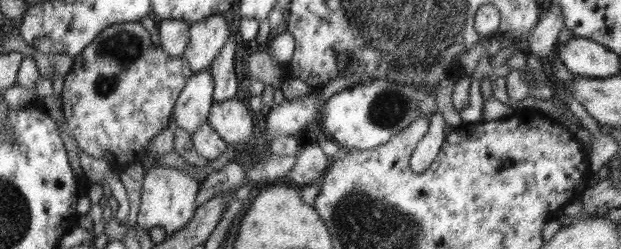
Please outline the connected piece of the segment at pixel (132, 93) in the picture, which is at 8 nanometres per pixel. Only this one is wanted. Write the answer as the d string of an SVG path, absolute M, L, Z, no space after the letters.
M139 21L124 22L113 24L105 28L103 32L95 39L95 42L89 44L80 55L73 58L73 64L68 74L64 76L64 86L61 97L61 108L66 119L65 128L68 129L72 136L76 139L79 148L87 155L94 159L102 159L110 164L112 170L120 170L124 168L128 162L136 160L136 154L144 152L146 144L154 138L161 130L169 126L171 121L172 111L177 101L178 95L182 92L186 81L194 72L191 70L189 62L182 56L170 56L161 46L152 44L150 33L146 30L146 26Z

